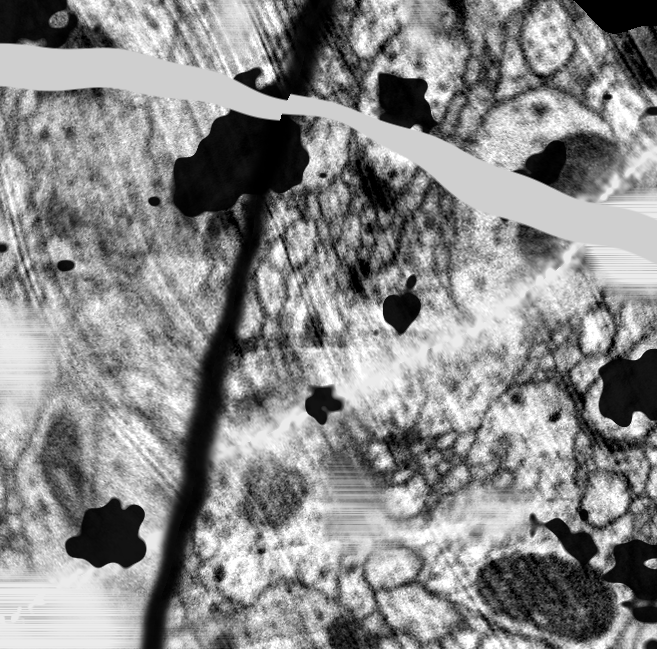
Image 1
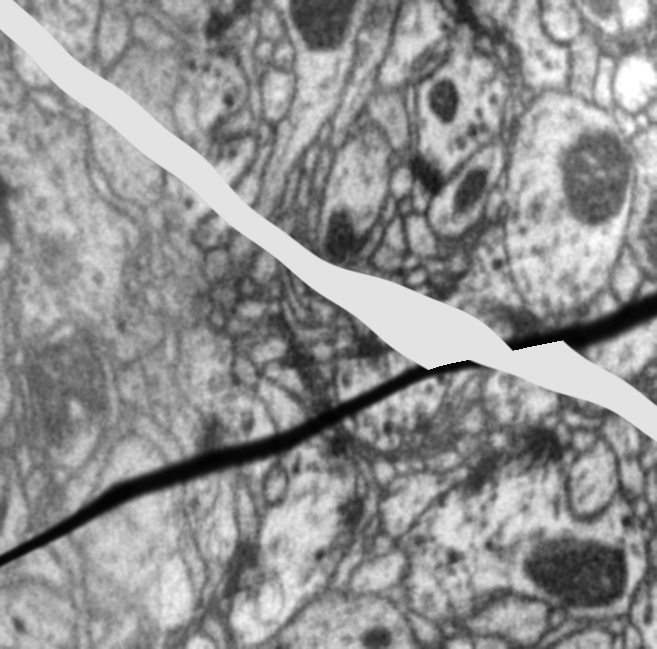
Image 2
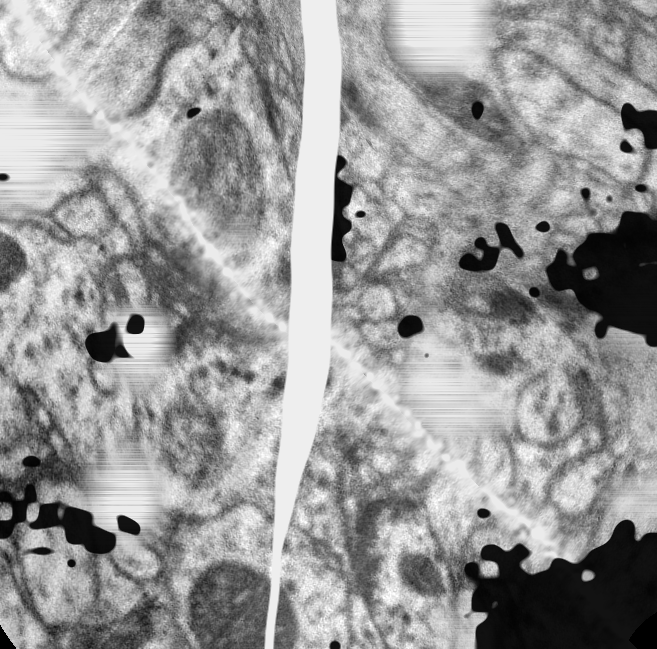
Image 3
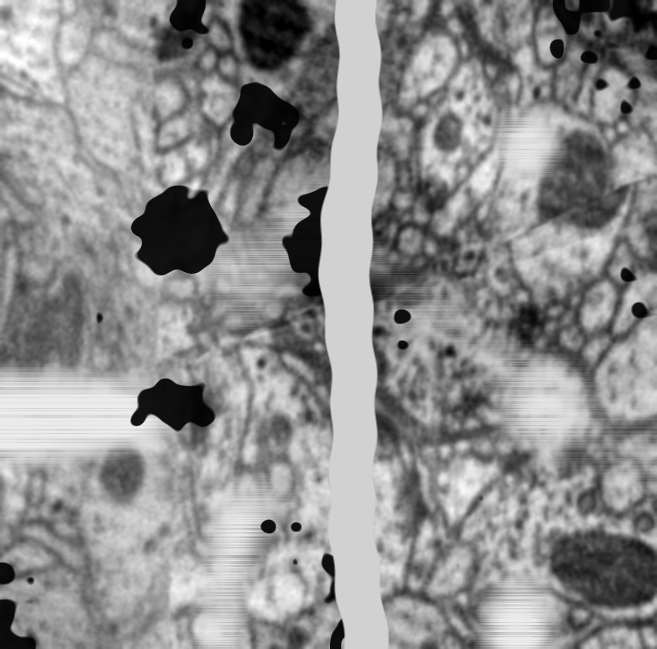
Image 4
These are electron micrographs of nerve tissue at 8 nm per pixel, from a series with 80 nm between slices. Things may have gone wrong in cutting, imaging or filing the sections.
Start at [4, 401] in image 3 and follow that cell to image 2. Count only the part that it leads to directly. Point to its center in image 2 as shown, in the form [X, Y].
[594, 479]

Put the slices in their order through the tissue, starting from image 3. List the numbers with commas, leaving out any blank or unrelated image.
3, 1, 4, 2

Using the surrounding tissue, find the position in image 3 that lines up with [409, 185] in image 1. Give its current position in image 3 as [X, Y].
[359, 534]

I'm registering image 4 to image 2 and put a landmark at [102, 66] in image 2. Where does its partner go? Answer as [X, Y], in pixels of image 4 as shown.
[60, 83]

